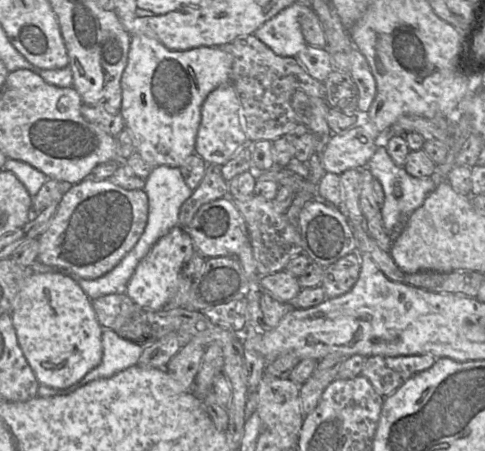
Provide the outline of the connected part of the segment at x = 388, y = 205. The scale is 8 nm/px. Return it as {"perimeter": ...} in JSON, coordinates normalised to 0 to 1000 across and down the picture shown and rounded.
{"perimeter":[[[784,322],[777,324],[757,373],[769,395],[777,397],[790,415],[792,450],[786,457],[786,486],[792,508],[800,519],[806,519],[823,481],[831,475],[847,475],[864,461],[905,404],[895,395],[895,386],[889,392],[870,395],[843,388],[831,370],[823,370],[810,359],[796,328]]]}

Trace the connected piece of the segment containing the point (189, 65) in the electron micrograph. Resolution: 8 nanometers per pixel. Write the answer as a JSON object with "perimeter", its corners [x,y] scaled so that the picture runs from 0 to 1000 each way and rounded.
{"perimeter":[[[301,78],[270,82],[264,137],[249,171],[249,255],[293,350],[318,373],[330,366],[371,373],[402,339],[414,271],[414,237],[425,215],[452,191],[474,182],[480,124],[454,104],[353,111]]]}

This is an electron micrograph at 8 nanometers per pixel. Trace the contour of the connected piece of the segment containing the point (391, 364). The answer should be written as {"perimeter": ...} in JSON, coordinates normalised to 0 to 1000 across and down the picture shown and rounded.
{"perimeter":[[[891,787],[759,789],[744,823],[773,867],[802,878],[854,829],[885,818],[899,800]]]}

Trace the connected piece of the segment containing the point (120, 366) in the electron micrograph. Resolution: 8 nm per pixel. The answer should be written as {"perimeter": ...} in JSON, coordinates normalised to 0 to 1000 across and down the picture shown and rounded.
{"perimeter":[[[212,723],[210,769],[208,803],[184,823],[167,845],[140,863],[155,863],[194,843],[225,838],[252,820],[282,809],[295,778],[291,765],[256,752],[229,727]]]}

